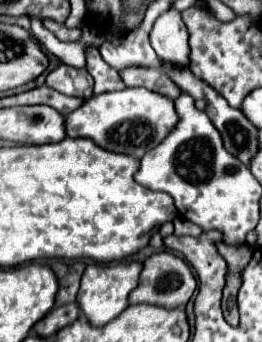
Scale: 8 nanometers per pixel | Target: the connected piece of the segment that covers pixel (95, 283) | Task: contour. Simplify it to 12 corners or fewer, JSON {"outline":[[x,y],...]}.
{"outline":[[141,262],[89,264],[77,302],[93,326],[127,306]]}

